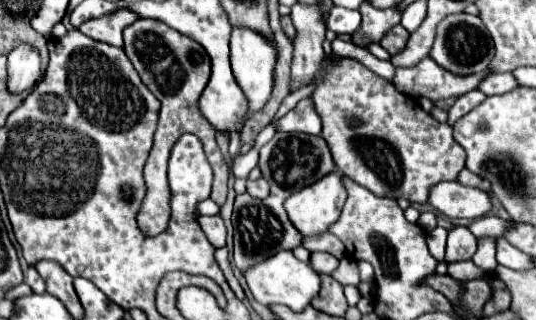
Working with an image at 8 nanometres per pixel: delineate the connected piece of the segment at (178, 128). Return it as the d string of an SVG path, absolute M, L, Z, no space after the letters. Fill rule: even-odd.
M137 19L135 23L131 23L129 27L123 29L123 39L125 39L123 49L125 49L127 57L139 71L139 75L141 75L143 83L149 87L149 91L155 97L159 97L159 101L161 101L159 127L155 131L153 149L149 153L149 159L147 159L143 170L147 193L141 203L139 215L137 215L139 229L145 235L159 235L167 227L169 215L171 215L169 213L171 211L171 203L169 203L171 193L168 186L167 169L169 151L171 151L173 143L179 139L179 135L195 133L201 139L201 143L207 145L207 159L209 159L209 163L213 167L213 175L215 175L211 199L217 205L223 205L225 197L227 197L227 175L229 175L227 165L223 163L223 155L215 141L215 129L211 127L211 123L207 123L207 119L203 119L203 115L199 111L199 95L209 81L211 65L209 65L207 53L203 51L203 47L199 47L199 43L195 43L187 35L179 35L179 31L167 27L165 23L159 23L159 19Z

